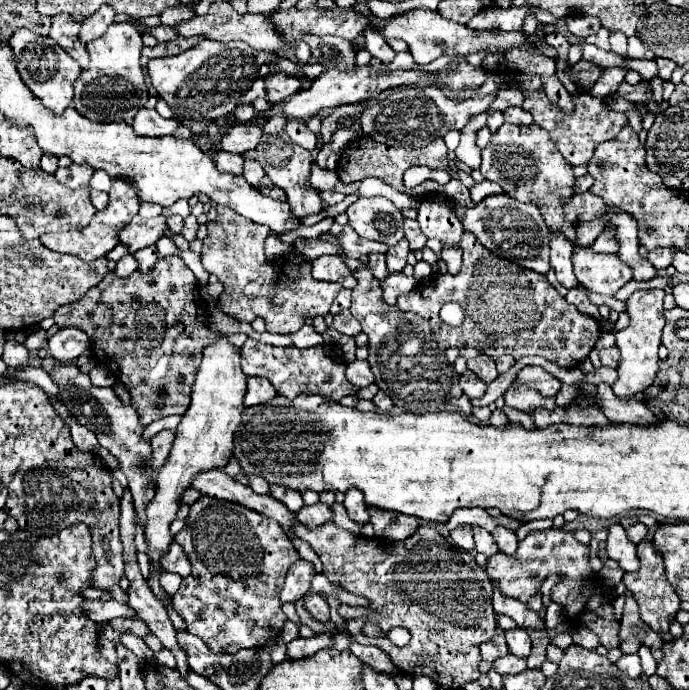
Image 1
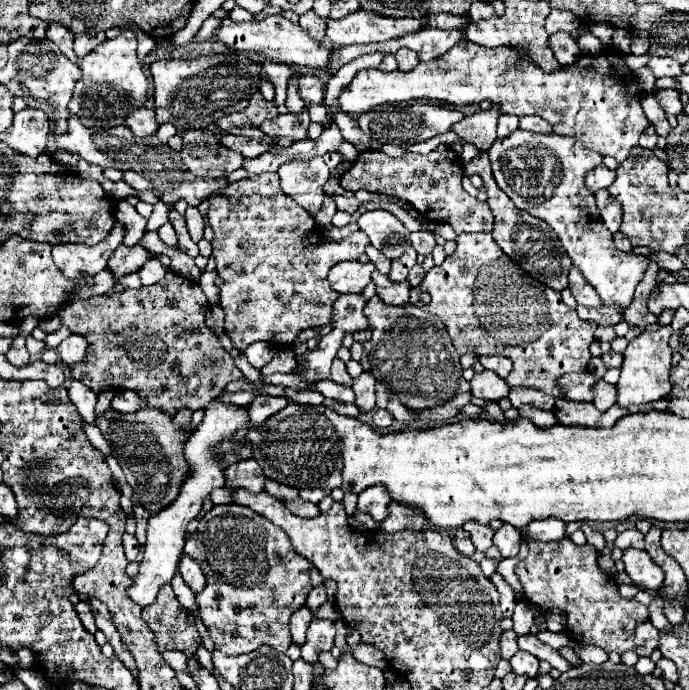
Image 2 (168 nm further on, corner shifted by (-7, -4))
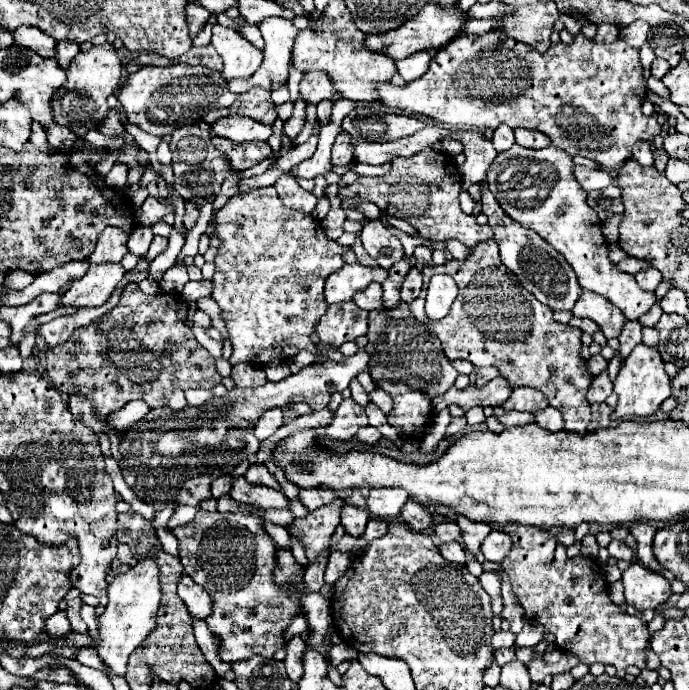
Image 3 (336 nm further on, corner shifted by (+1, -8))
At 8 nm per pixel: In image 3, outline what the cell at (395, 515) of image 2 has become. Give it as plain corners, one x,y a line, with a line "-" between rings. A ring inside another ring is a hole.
408,500
408,504
404,504
402,512
400,512
400,520
412,528
414,532
422,532
426,530
430,524
432,524
432,514
426,506
414,502
414,500

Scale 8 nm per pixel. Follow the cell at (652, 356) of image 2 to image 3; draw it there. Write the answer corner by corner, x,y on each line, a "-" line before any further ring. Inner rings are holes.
638,344
622,362
620,372
614,380
614,392
618,394
618,404
612,412
614,420
632,420
632,418
648,418
652,416
660,404
670,396
670,378
664,372
664,360
656,346

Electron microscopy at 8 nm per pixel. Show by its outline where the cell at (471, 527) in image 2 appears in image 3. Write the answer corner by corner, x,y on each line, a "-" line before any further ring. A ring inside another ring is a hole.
448,520
448,522
442,522
436,526
436,536
442,540
442,542
452,542
452,540
462,540
462,530
460,526
454,522
454,520

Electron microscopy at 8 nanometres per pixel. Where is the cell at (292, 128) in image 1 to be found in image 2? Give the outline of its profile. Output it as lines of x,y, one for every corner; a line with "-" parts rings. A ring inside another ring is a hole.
304,110
300,114
284,114
274,120
266,120
258,128
268,136
288,136
294,140
304,140
308,132
308,124
310,124
310,118
308,118
308,112

